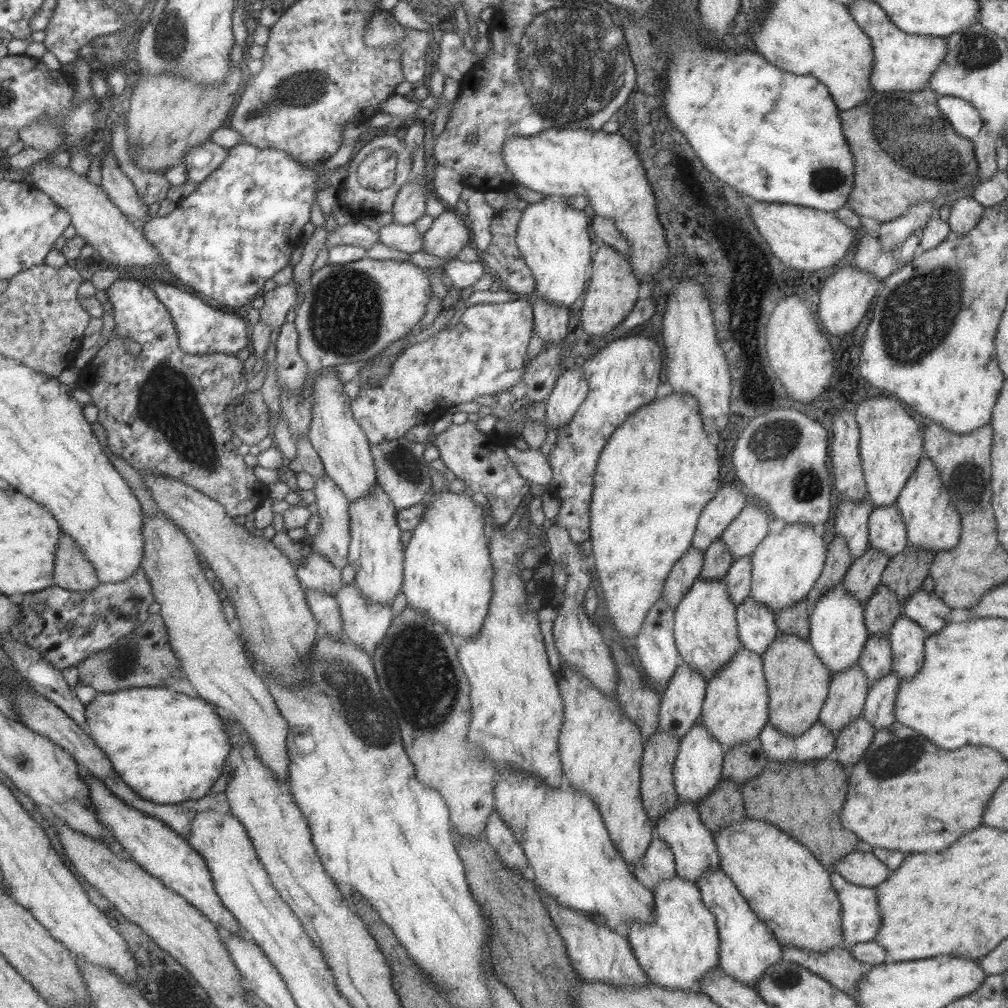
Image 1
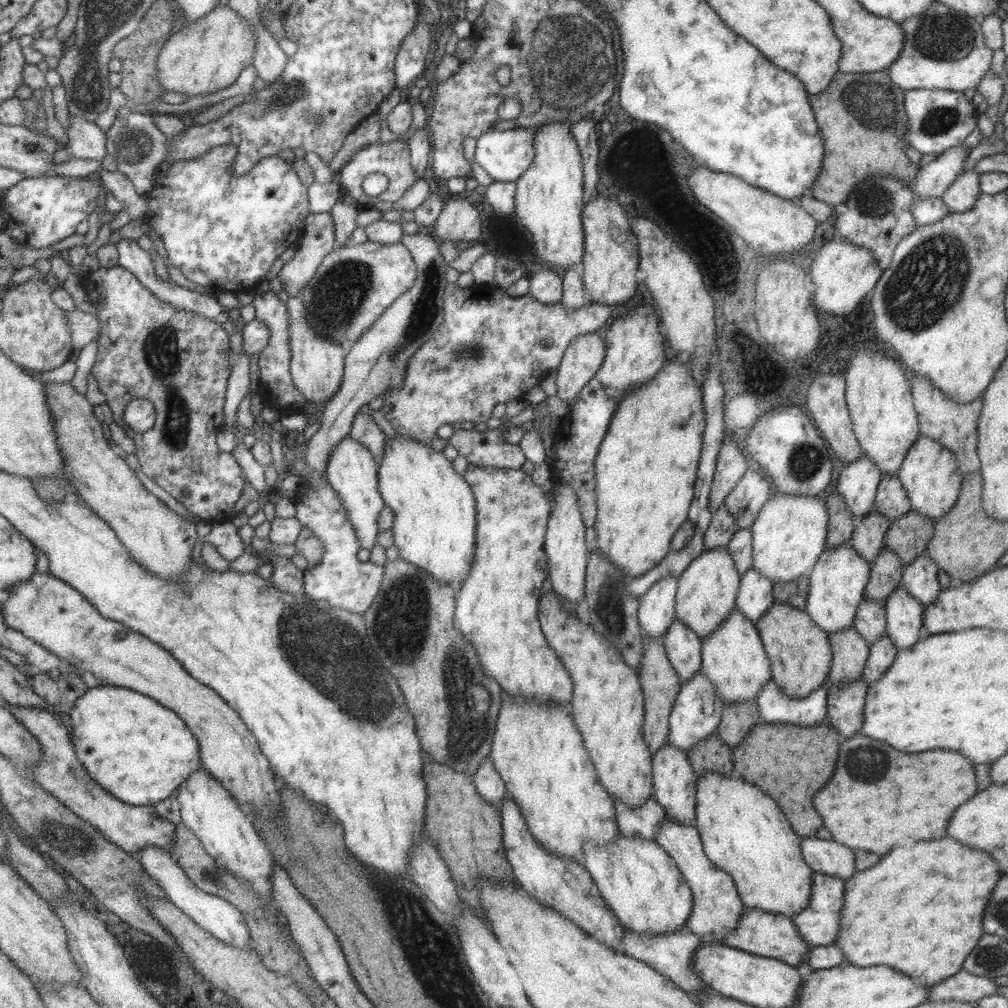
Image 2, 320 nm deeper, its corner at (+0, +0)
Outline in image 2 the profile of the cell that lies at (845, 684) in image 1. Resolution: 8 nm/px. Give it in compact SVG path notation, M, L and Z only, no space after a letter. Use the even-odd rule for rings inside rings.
M852 626L829 633L827 638L832 650L832 661L823 688L828 691L831 685L845 684L862 676L869 644Z

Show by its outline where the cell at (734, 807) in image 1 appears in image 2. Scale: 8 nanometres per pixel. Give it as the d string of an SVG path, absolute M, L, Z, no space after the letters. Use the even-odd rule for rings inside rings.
M716 732L689 747L690 749L685 753L697 776L707 771L726 777L735 775L731 748L720 739Z

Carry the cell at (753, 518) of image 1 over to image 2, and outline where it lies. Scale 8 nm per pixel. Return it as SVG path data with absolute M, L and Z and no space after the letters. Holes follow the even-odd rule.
M748 468L727 494L723 505L734 518L738 528L750 528L773 489L760 469Z

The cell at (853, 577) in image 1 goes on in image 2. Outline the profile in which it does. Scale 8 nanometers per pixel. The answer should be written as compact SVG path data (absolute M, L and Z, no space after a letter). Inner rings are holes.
M876 510L856 520L849 544L867 564L873 562L879 549L884 546L884 532L889 525L890 520Z

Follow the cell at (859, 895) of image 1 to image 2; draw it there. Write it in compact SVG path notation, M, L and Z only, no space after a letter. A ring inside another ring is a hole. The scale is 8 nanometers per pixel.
M813 873L805 910L788 918L809 946L834 944L843 906L843 879Z

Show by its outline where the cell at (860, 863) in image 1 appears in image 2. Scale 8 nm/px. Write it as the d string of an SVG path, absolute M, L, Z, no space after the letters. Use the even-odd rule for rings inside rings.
M815 836L805 837L800 842L800 851L805 864L813 873L845 880L856 872L853 866L853 850L837 842L821 840Z

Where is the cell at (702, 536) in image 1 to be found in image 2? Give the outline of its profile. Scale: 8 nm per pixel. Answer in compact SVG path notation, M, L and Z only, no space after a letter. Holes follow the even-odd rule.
M723 438L719 454L717 454L717 464L708 494L708 507L711 512L715 512L718 506L723 505L727 494L735 487L735 484L748 469L747 462L739 448L731 444L731 440Z

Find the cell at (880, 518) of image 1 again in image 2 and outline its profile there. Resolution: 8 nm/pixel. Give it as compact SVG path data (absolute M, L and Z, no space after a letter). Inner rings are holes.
M883 473L881 475L874 498L874 508L890 521L911 509L909 498L907 498L896 474L886 475Z

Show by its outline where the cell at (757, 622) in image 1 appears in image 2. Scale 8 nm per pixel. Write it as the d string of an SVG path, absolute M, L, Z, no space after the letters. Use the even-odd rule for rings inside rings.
M749 568L740 574L735 607L746 619L757 622L773 604L772 580Z

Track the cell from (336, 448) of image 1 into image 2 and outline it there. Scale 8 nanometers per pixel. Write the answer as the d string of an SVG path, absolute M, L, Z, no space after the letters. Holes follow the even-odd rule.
M297 295L289 297L284 303L288 318L288 345L290 352L288 371L295 388L301 392L307 402L304 410L321 410L339 388L346 353L341 345L314 332L306 321L306 312L302 301L302 298Z

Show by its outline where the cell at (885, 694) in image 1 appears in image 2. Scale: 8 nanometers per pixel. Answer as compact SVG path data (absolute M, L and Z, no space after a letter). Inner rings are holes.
M886 634L869 644L868 657L862 670L862 679L867 686L875 682L890 667L896 652L896 646Z

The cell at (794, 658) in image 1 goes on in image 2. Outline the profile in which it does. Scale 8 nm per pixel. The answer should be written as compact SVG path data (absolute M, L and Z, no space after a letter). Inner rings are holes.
M773 602L754 625L770 660L771 680L779 685L783 693L793 698L803 698L823 686L828 678L832 650L828 634L815 625L804 610L787 603Z

